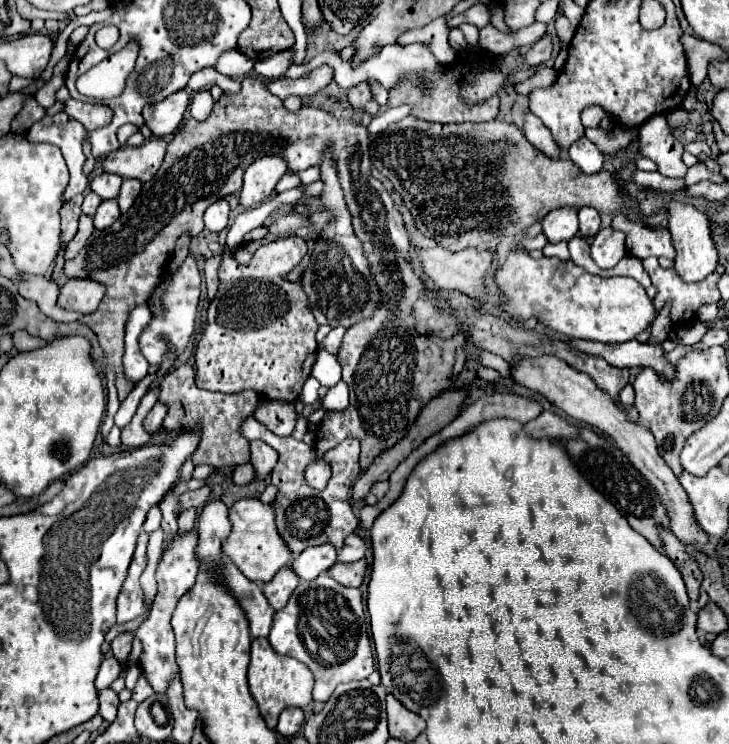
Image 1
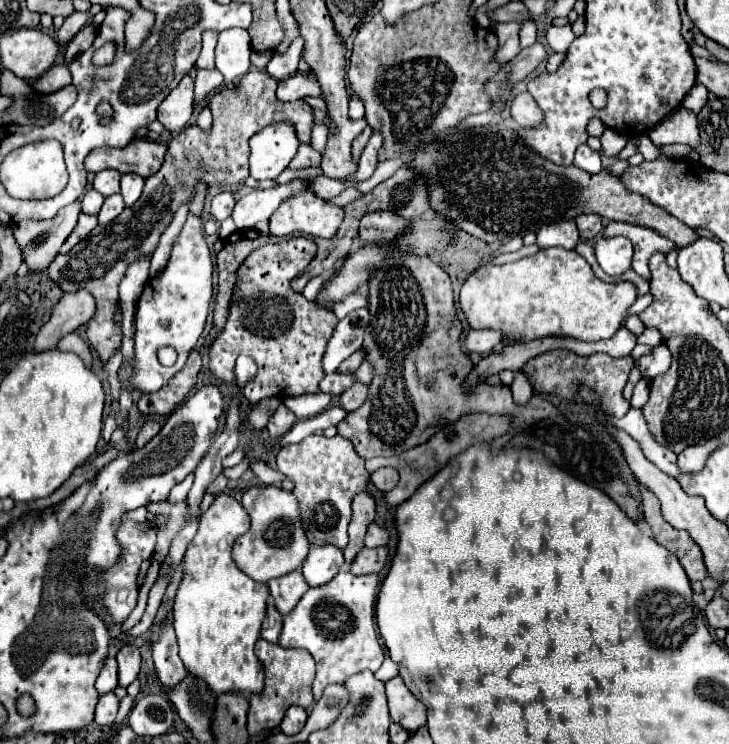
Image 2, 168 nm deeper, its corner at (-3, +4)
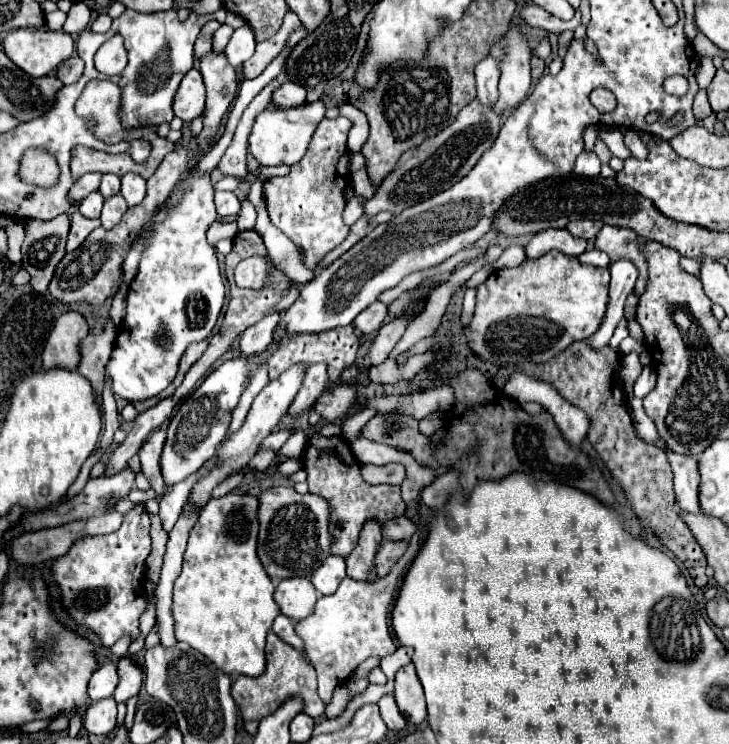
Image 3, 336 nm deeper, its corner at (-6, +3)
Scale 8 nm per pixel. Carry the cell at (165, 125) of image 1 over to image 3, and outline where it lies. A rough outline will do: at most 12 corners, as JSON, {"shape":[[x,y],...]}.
{"shape":[[185,73],[173,109],[189,123],[205,107],[203,77]]}

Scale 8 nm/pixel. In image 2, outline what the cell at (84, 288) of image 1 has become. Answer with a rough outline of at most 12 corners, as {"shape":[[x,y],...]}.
{"shape":[[64,292],[40,328],[34,350],[62,336],[94,316],[90,292]]}

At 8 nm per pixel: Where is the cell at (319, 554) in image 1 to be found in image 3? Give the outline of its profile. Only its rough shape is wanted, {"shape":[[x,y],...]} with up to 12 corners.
{"shape":[[329,555],[313,575],[319,593],[331,595],[345,579],[345,559]]}

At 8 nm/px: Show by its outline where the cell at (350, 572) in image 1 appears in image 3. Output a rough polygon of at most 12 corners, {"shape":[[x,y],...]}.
{"shape":[[383,541],[375,557],[385,577],[407,551],[407,541]]}

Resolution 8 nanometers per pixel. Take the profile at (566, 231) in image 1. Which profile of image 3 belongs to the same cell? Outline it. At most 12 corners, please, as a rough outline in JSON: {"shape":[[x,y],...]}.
{"shape":[[567,229],[537,233],[525,247],[527,259],[537,259],[551,249],[577,257],[585,239]]}

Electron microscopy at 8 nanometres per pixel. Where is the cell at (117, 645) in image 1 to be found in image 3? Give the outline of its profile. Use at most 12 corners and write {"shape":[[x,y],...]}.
{"shape":[[131,657],[119,659],[115,701],[139,695],[143,669]]}

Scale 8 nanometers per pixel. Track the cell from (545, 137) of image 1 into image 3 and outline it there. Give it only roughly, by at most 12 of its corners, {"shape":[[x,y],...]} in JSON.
{"shape":[[509,33],[491,45],[501,79],[494,110],[521,105],[531,89],[527,37]]}

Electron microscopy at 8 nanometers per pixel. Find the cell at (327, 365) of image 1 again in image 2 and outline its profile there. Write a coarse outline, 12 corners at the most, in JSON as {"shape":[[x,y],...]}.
{"shape":[[358,350],[338,366],[338,374],[350,374],[364,362]]}

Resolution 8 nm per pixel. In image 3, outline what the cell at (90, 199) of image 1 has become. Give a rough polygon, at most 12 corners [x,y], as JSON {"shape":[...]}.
{"shape":[[93,191],[81,201],[79,211],[97,219],[103,207],[103,195]]}

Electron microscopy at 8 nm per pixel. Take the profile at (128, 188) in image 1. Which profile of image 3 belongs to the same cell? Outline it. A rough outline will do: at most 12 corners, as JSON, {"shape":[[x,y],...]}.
{"shape":[[127,173],[121,177],[121,195],[127,205],[145,197],[145,179]]}

